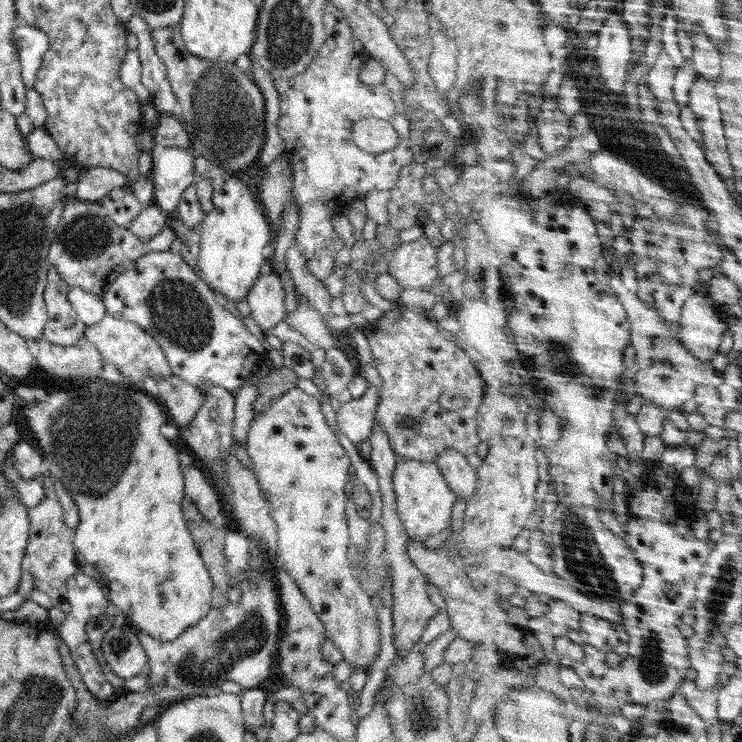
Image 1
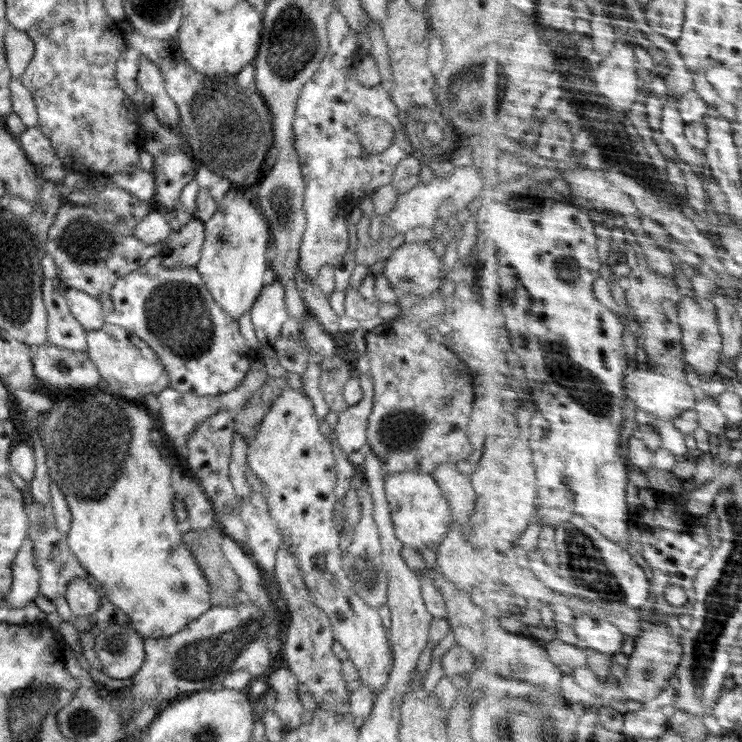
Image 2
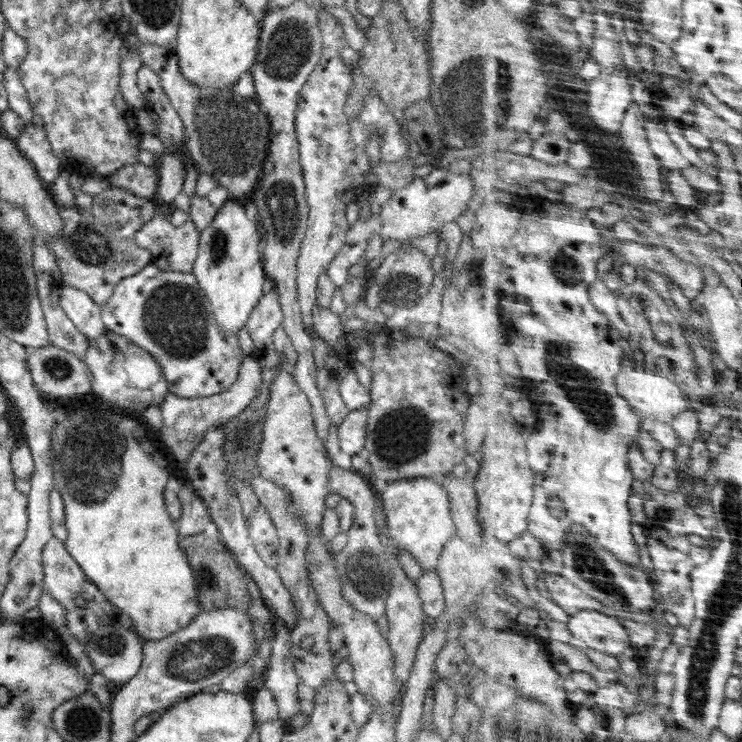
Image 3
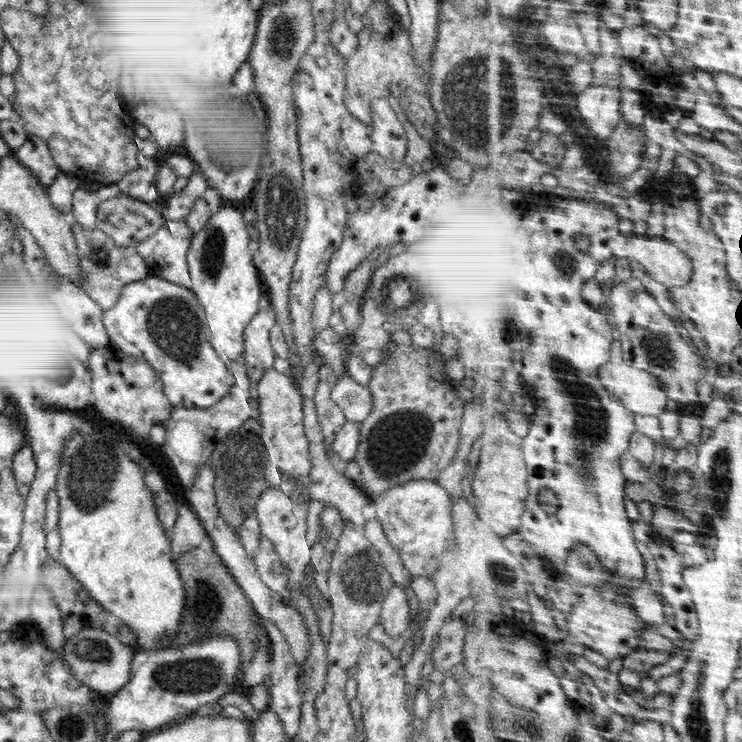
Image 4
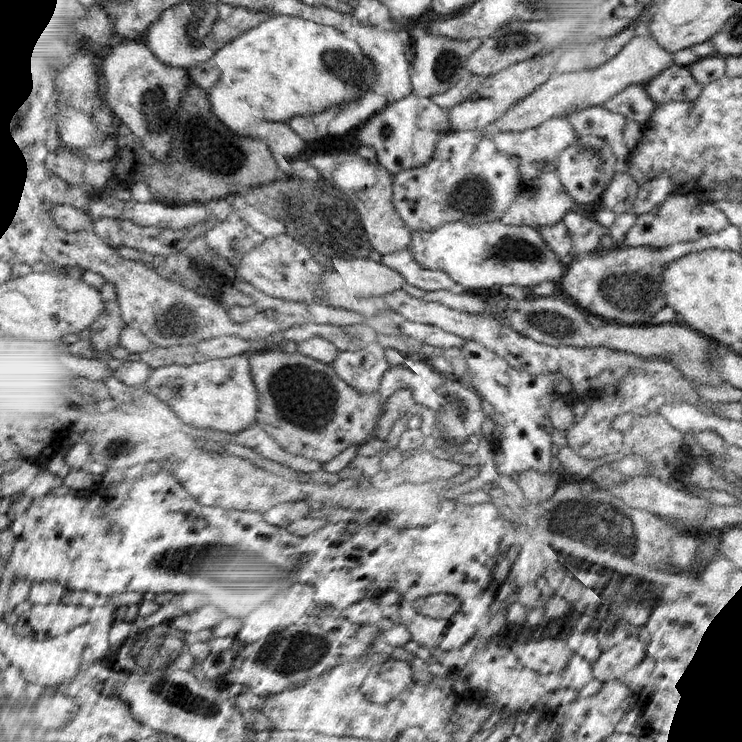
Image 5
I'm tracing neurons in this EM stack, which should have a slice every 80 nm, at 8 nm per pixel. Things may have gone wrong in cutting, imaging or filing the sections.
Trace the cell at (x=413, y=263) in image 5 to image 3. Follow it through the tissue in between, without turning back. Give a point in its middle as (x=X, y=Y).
(x=255, y=339)

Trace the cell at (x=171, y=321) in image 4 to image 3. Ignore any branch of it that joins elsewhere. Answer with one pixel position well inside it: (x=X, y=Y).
(x=165, y=312)

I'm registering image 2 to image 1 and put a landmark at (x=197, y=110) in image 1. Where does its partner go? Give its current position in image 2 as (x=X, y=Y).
(x=199, y=113)

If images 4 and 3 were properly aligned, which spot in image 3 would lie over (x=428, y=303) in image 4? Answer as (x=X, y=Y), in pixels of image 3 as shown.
(x=425, y=303)

